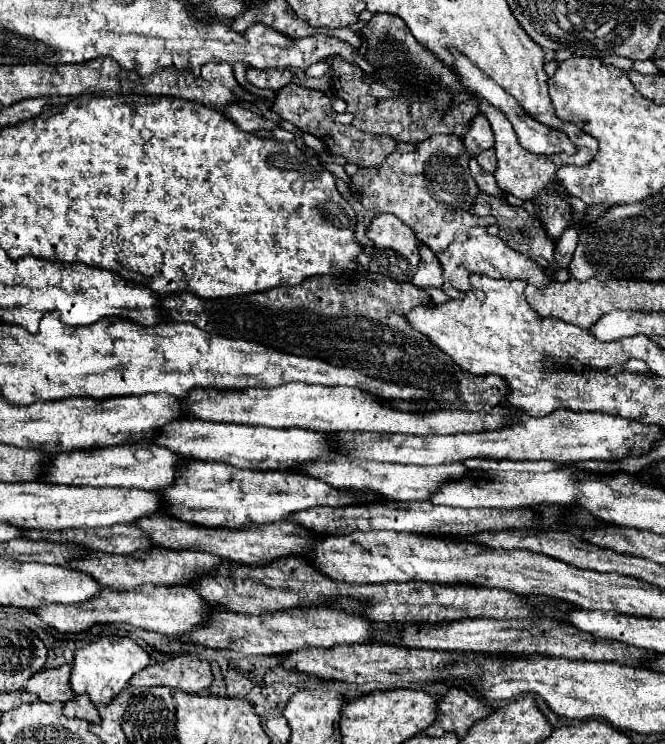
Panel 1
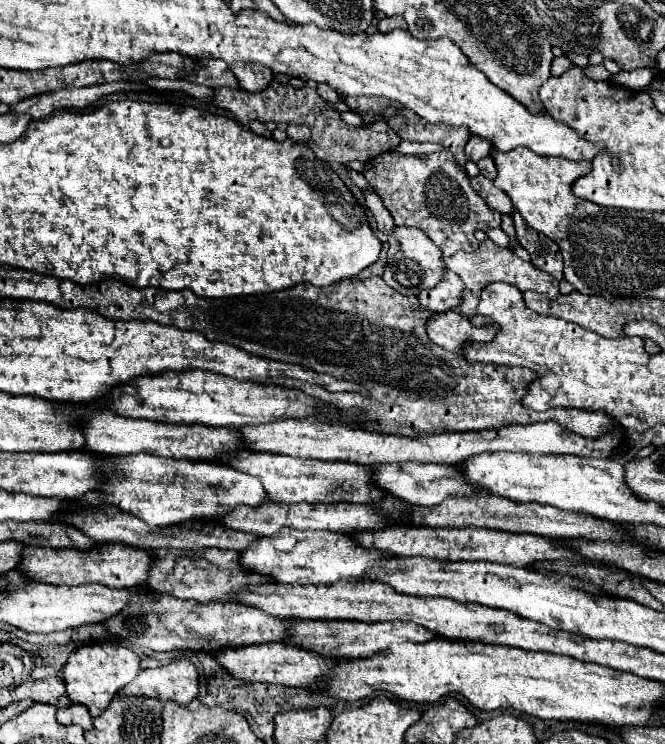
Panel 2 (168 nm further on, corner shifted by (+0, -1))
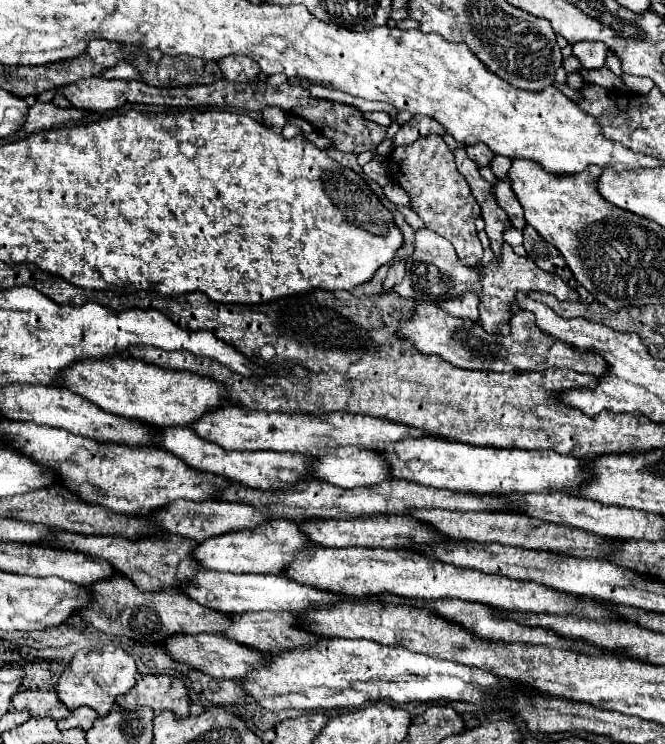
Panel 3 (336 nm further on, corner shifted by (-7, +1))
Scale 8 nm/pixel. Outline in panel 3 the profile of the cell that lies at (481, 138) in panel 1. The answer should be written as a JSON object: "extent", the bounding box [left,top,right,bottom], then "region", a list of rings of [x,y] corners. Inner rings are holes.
{"extent":[467,143,495,167],"region":[[[483,143],[469,145],[469,147],[467,147],[467,155],[469,155],[469,157],[471,157],[479,167],[489,165],[489,163],[491,163],[491,159],[495,157],[495,155],[491,153],[491,149],[487,149],[487,145],[483,145]]]}

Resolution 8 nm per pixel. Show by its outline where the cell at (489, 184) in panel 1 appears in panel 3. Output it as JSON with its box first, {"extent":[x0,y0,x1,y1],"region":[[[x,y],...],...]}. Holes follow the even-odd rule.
{"extent":[491,181,525,229],"region":[[[497,181],[495,185],[491,185],[491,193],[493,193],[497,205],[509,215],[511,225],[517,227],[517,229],[523,229],[523,227],[525,227],[523,207],[519,205],[515,193],[511,193],[511,185],[509,185],[509,181]]]}

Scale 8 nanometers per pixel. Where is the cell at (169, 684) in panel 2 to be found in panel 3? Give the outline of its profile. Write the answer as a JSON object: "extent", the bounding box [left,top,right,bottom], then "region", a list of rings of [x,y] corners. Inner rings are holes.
{"extent":[117,675,189,717],"region":[[[145,675],[137,685],[123,697],[117,697],[121,709],[151,707],[153,711],[169,709],[177,717],[189,715],[189,689],[173,675]]]}

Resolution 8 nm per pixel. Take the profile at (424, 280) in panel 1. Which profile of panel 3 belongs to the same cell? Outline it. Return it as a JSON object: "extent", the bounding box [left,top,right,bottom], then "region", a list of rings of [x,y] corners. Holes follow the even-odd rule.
{"extent":[437,293,479,321],"region":[[[463,293],[461,297],[455,297],[451,301],[439,301],[437,305],[441,309],[445,309],[447,313],[455,315],[455,317],[471,319],[471,321],[477,321],[479,319],[479,311],[477,311],[479,297],[477,297],[477,293]]]}

